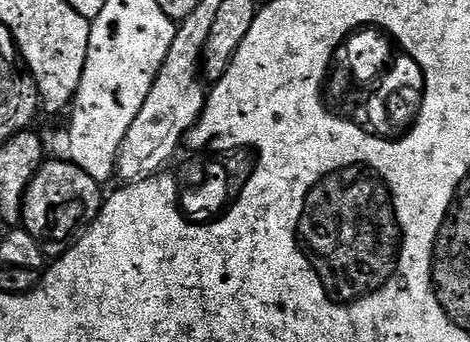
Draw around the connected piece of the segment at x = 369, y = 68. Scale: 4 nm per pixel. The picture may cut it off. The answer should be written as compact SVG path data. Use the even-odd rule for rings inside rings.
M362 19L362 23L346 27L342 39L334 43L332 58L326 59L324 73L318 79L318 103L326 115L338 123L350 123L353 131L362 131L366 139L379 139L384 145L404 145L420 129L422 107L429 92L430 79L422 77L421 61L414 61L414 51L408 51L406 43L395 43L394 31L386 23L378 23L378 19Z

